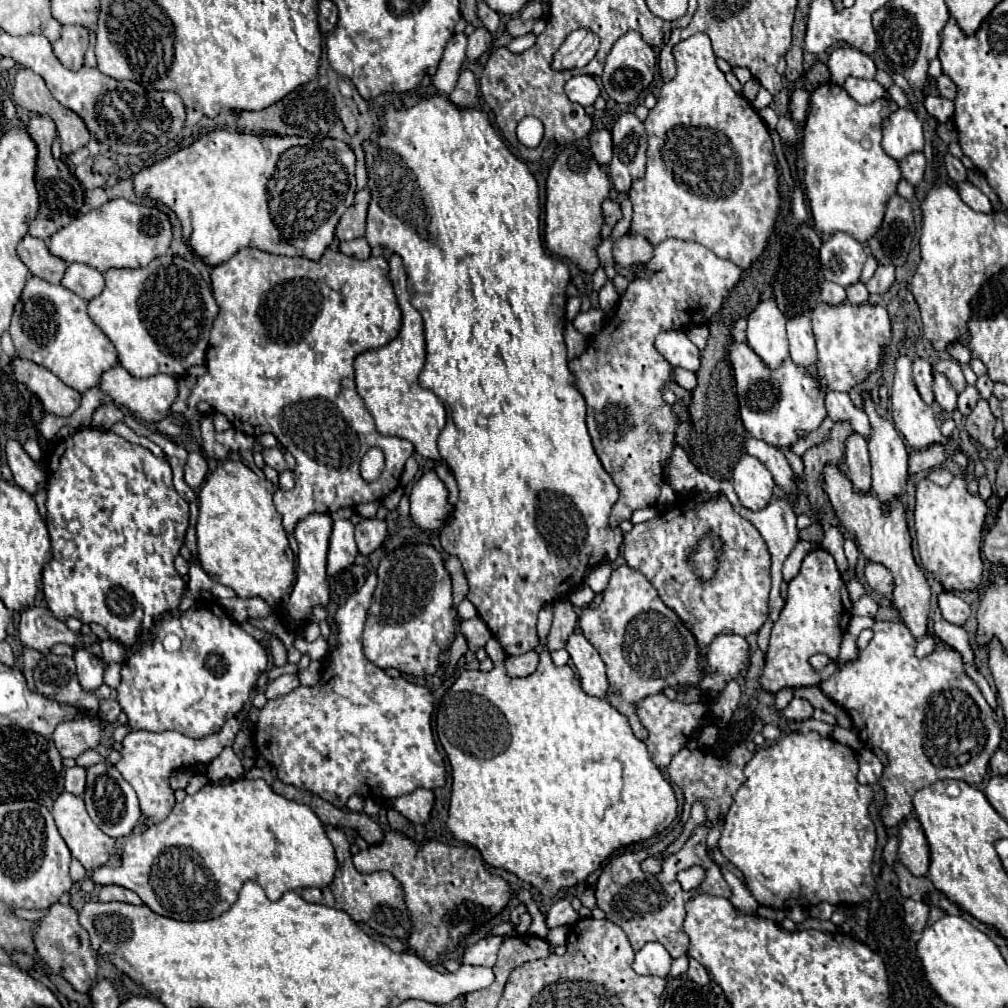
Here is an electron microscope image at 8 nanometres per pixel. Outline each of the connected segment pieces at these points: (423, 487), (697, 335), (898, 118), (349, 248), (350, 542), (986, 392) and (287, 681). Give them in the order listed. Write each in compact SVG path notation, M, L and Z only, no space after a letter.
M426 472L410 492L410 516L422 530L434 530L446 522L450 512L448 490L436 472Z
M700 324L700 326L690 326L690 328L686 330L686 336L702 350L702 348L706 346L706 340L708 340L708 328L706 328L704 324Z
M898 108L882 122L882 148L896 160L924 148L924 126L910 108Z
M356 238L350 242L340 242L340 252L346 256L354 256L358 260L366 260L370 256L370 246L366 238Z
M334 520L330 546L328 546L328 574L338 574L340 570L348 568L356 560L356 542L354 542L354 526L350 520Z
M988 374L980 376L978 382L976 382L976 388L978 388L978 392L980 392L980 396L982 396L984 400L988 400L988 398L992 396L992 386L994 386L994 382L988 378Z
M282 674L282 676L278 676L274 682L270 682L266 686L266 692L264 694L266 694L268 700L274 700L278 696L284 696L284 694L296 690L298 686L300 686L298 674Z

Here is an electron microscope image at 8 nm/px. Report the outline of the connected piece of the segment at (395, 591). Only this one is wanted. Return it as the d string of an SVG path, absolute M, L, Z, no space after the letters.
M406 544L386 554L378 566L378 586L368 608L364 626L364 654L378 668L396 668L408 676L432 676L440 668L438 656L444 654L458 632L458 612L452 606L452 580L444 568L442 554L430 544Z

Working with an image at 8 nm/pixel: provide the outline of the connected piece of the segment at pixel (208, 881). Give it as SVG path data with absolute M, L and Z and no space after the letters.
M238 778L238 780L230 780L230 782L216 782L216 784L206 784L204 788L200 788L196 794L192 796L186 796L182 802L176 802L172 812L168 814L166 820L162 822L156 822L152 826L148 826L142 834L130 834L126 840L124 840L124 846L122 846L122 866L120 868L106 868L106 866L100 866L98 870L94 870L90 874L90 878L104 886L104 884L118 884L118 886L124 886L124 888L130 888L134 890L142 902L154 910L156 914L162 914L162 916L168 916L168 918L176 918L176 920L208 920L208 918L218 918L220 914L224 914L238 898L238 892L242 888L242 884L246 880L256 880L266 896L270 900L278 900L286 890L298 890L298 888L324 888L332 882L334 878L334 872L336 872L338 864L336 864L336 854L334 854L334 848L332 848L332 842L328 840L326 832L324 832L324 826L322 822L318 820L318 816L306 806L306 804L298 804L298 802L292 802L280 794L276 794L264 780L256 778Z

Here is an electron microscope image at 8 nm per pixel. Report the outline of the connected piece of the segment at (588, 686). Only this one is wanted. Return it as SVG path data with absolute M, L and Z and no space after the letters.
M580 630L570 634L566 642L566 650L580 674L584 692L590 696L604 698L608 690L608 678L606 678L606 668L598 650L584 638Z

